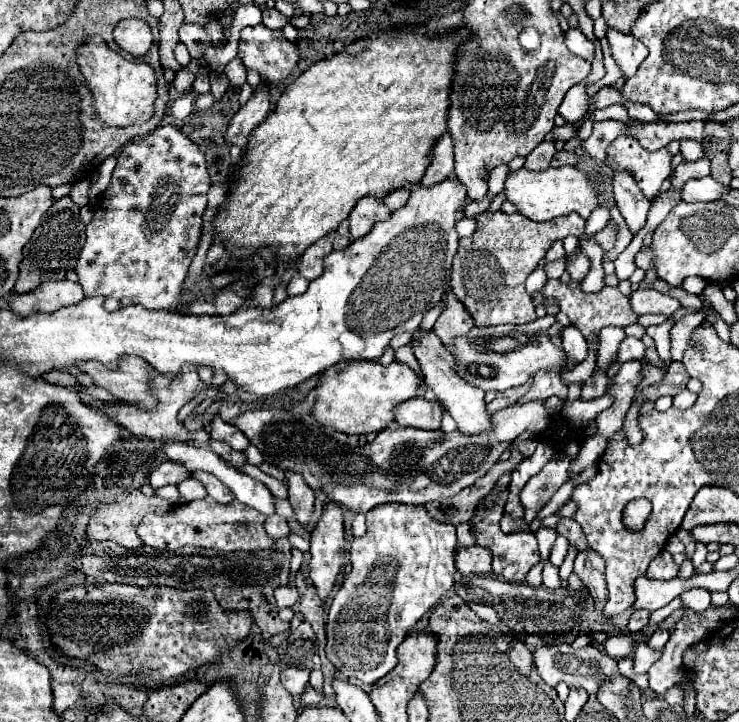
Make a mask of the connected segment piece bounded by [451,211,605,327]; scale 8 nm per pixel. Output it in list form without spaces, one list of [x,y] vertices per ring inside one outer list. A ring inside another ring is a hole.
[[[501,211],[497,213],[481,213],[477,215],[477,229],[471,237],[459,239],[459,249],[453,259],[453,275],[451,275],[451,289],[455,297],[467,307],[469,315],[473,317],[477,327],[485,325],[501,325],[501,323],[515,323],[523,325],[529,321],[535,321],[535,307],[531,303],[531,295],[525,289],[527,275],[539,265],[539,261],[545,257],[549,247],[565,239],[567,235],[575,235],[583,241],[583,251],[589,255],[589,249],[597,249],[595,255],[591,251],[591,273],[581,283],[583,291],[599,291],[603,283],[603,249],[599,243],[595,243],[593,237],[587,237],[585,233],[585,219],[581,219],[577,213],[569,213],[563,217],[555,217],[553,221],[537,223],[527,219],[521,213],[505,215]]]

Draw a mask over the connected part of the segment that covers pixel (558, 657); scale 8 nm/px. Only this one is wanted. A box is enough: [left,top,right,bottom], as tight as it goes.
[533,643,607,697]

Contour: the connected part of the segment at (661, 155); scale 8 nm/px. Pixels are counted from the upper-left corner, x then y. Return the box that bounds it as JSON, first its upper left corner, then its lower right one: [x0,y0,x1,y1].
[605,135,671,201]

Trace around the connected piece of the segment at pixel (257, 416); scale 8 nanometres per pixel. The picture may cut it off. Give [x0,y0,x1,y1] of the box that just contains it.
[235,399,551,513]

